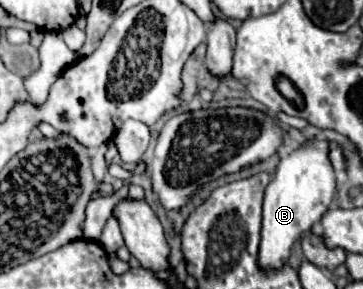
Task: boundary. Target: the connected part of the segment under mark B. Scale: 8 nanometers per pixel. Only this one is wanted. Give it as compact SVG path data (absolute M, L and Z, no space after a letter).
M315 139L279 161L275 177L265 189L263 201L263 229L257 261L261 271L279 271L285 267L295 241L299 241L303 233L311 231L311 227L321 221L321 215L325 215L333 201L333 193L335 173L327 159L327 141Z

